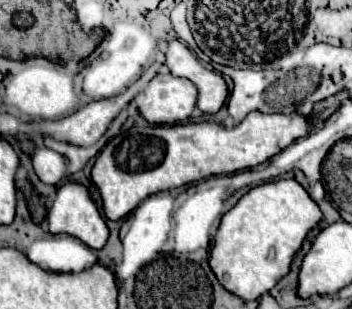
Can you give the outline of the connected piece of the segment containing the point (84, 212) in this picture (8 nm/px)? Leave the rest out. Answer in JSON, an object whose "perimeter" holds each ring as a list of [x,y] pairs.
{"perimeter":[[[64,184],[52,208],[48,210],[48,230],[52,234],[70,234],[86,246],[100,250],[108,240],[108,228],[98,206],[90,200],[82,184]]]}

